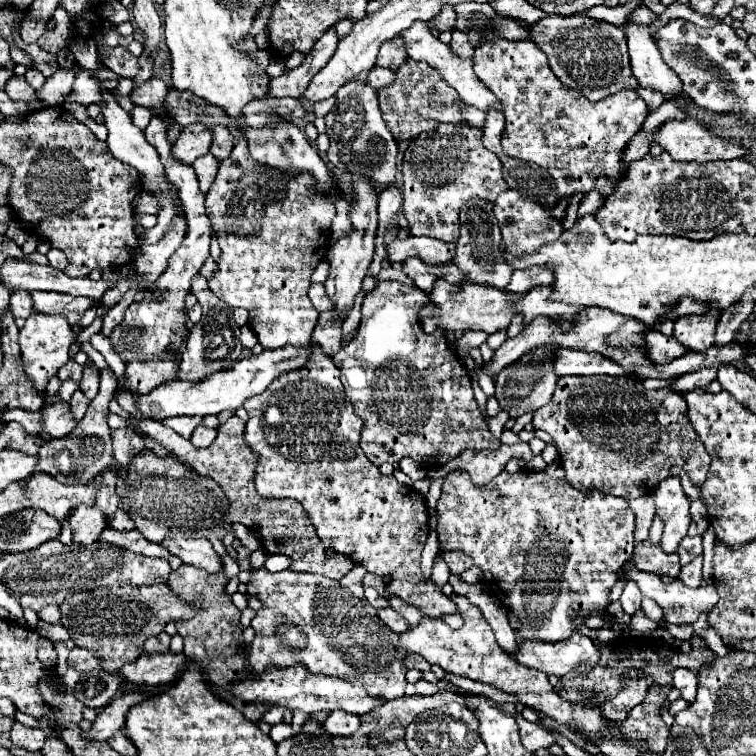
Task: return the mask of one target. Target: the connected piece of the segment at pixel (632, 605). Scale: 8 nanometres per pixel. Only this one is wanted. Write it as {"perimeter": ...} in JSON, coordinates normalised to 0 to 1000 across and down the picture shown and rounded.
{"perimeter":[[[832,769],[832,771],[827,774],[824,787],[821,787],[819,795],[821,795],[821,803],[824,803],[827,811],[840,813],[840,811],[848,806],[848,792],[851,792],[851,787],[845,784],[843,771],[840,771],[840,769]]]}

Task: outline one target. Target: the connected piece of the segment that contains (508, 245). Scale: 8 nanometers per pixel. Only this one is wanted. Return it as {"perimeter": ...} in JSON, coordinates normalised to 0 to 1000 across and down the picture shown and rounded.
{"perimeter":[[[684,253],[663,255],[652,271],[652,282],[663,300],[665,324],[679,340],[692,340],[692,337],[708,335],[716,324],[734,319],[739,313],[739,308],[745,306],[745,298],[737,290],[731,290],[726,282],[721,282],[721,276],[708,263],[694,263]]]}

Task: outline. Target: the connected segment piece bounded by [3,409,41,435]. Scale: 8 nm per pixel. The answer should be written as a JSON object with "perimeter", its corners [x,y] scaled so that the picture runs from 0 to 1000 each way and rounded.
{"perimeter":[[[17,541],[12,546],[7,546],[4,552],[7,557],[25,557],[30,562],[30,567],[36,573],[46,573],[52,575],[54,573],[54,557],[49,557],[49,546],[36,546],[36,544],[25,544],[25,541]]]}

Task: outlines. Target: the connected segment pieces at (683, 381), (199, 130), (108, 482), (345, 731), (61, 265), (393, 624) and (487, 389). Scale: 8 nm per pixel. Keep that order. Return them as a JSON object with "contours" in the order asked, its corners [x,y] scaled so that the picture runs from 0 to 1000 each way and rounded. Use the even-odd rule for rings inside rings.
{"contours":[[[[948,483],[946,485],[938,485],[938,488],[925,488],[919,493],[909,493],[909,496],[901,496],[901,499],[893,499],[888,504],[885,512],[890,512],[890,517],[898,517],[901,522],[909,517],[917,517],[917,515],[925,515],[925,512],[933,512],[935,507],[940,507],[946,499],[948,499]]],[[[247,165],[242,168],[237,184],[229,192],[229,208],[239,216],[255,218],[255,213],[271,202],[276,202],[279,192],[279,176],[271,165]]],[[[152,612],[147,618],[142,618],[142,623],[136,626],[136,644],[128,652],[128,671],[134,673],[134,679],[139,681],[142,689],[149,684],[149,679],[155,676],[155,668],[157,668],[157,657],[149,649],[149,642],[152,642],[149,623],[152,623]]],[[[451,940],[435,943],[435,948],[427,956],[433,970],[448,972],[448,975],[464,975],[475,964],[475,959],[478,959],[478,951],[472,946],[451,943]]],[[[67,329],[67,332],[62,335],[62,343],[65,343],[65,351],[67,351],[70,356],[86,358],[86,351],[89,351],[86,335],[81,335],[81,332],[75,332],[75,329]]],[[[507,803],[507,806],[499,806],[499,816],[515,829],[520,832],[522,837],[533,837],[536,832],[541,832],[541,827],[536,824],[536,819],[517,803]]],[[[636,485],[631,489],[632,507],[644,524],[651,524],[655,519],[655,508],[651,500],[644,496],[643,488]]]]}

